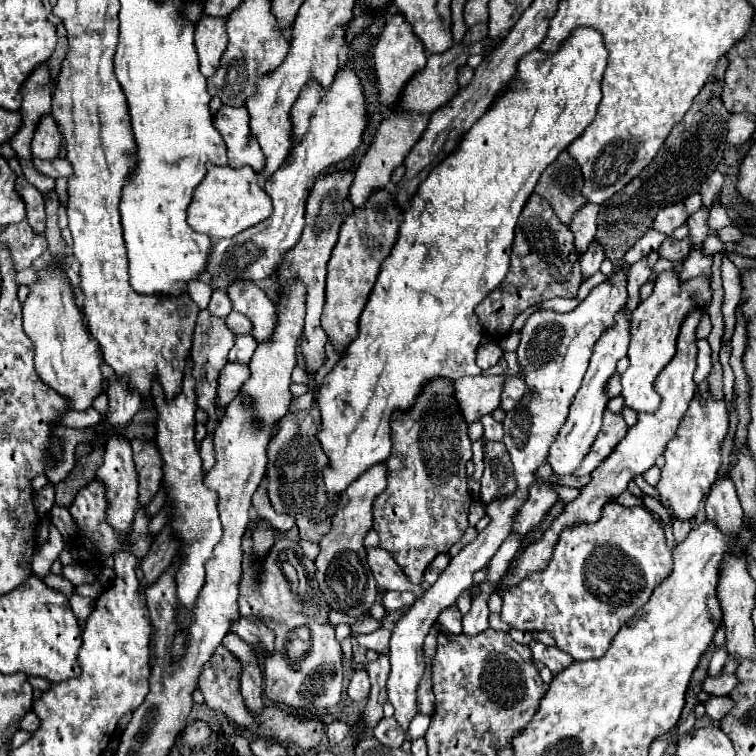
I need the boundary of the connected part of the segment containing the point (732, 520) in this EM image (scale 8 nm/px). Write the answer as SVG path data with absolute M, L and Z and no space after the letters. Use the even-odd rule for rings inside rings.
M728 475L714 481L714 485L706 495L704 509L706 509L706 517L718 527L726 529L728 533L734 533L740 529L744 513L742 513L734 483Z

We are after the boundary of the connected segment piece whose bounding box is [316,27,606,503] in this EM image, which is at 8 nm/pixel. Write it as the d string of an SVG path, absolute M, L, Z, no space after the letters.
M580 27L574 29L572 35L568 37L568 41L562 43L562 47L552 53L546 55L538 49L530 51L528 55L524 55L518 63L518 73L516 77L510 81L512 91L506 91L474 125L470 131L466 131L466 137L462 137L458 149L446 157L446 161L442 161L428 177L426 181L422 181L422 185L418 187L418 193L412 197L408 211L404 213L404 221L400 225L400 233L398 233L398 241L392 247L392 253L386 257L386 261L382 263L378 281L370 293L370 299L360 315L358 321L358 335L356 339L346 347L346 351L342 353L340 361L332 367L332 371L322 379L320 387L318 387L318 395L316 395L316 403L320 409L320 427L316 431L316 437L322 445L322 451L328 457L328 465L326 469L322 469L322 477L324 477L324 485L328 491L328 501L334 503L344 491L346 487L358 479L366 469L370 469L376 463L386 461L386 457L390 455L392 443L390 443L390 419L392 413L396 411L406 411L414 405L414 401L418 399L418 393L422 393L424 385L428 381L434 379L460 379L466 375L480 375L482 369L476 365L476 351L478 345L484 337L484 329L478 323L478 317L474 313L474 307L492 291L500 285L500 281L504 279L504 271L508 271L510 267L510 247L512 247L512 239L514 239L514 227L518 221L518 215L526 203L526 199L530 197L530 193L534 191L534 185L540 177L540 173L558 157L560 151L564 151L574 139L578 139L578 135L582 135L582 131L594 121L596 115L596 107L600 103L600 81L602 81L602 73L606 69L606 47L602 43L602 35L596 29L588 29L588 27Z

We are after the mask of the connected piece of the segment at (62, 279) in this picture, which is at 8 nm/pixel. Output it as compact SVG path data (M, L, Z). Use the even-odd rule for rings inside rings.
M48 267L44 271L38 273L40 281L30 285L30 295L22 305L22 313L24 313L24 331L26 335L32 339L36 355L34 355L34 363L36 363L36 371L42 377L42 381L46 385L50 385L54 391L58 391L60 395L70 399L70 407L74 411L84 411L88 407L92 407L92 399L102 391L102 355L98 349L98 343L88 335L86 325L84 325L84 317L82 311L74 299L74 293L70 289L70 279L66 275L66 271L62 267Z

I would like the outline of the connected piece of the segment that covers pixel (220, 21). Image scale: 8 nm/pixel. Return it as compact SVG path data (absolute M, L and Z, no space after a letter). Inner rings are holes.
M202 15L196 23L194 45L200 59L200 71L204 77L212 77L220 65L220 57L226 51L226 17Z

